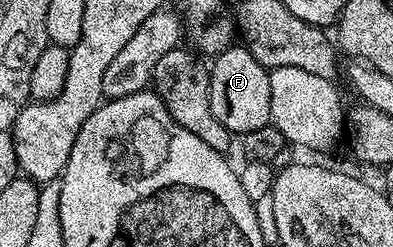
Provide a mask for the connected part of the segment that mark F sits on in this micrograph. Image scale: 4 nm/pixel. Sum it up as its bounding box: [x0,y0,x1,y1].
[209,45,271,137]

